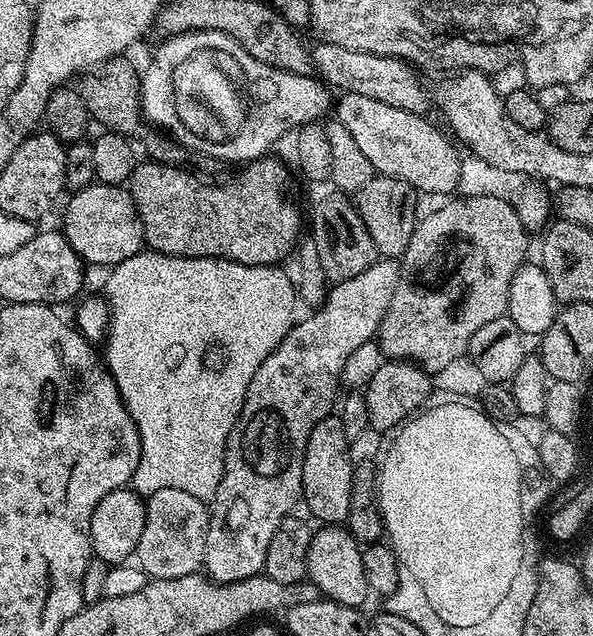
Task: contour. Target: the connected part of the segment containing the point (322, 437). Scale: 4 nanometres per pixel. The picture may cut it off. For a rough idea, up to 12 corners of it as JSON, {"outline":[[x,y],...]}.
{"outline":[[340,416],[315,423],[303,455],[303,505],[348,522],[354,458]]}

